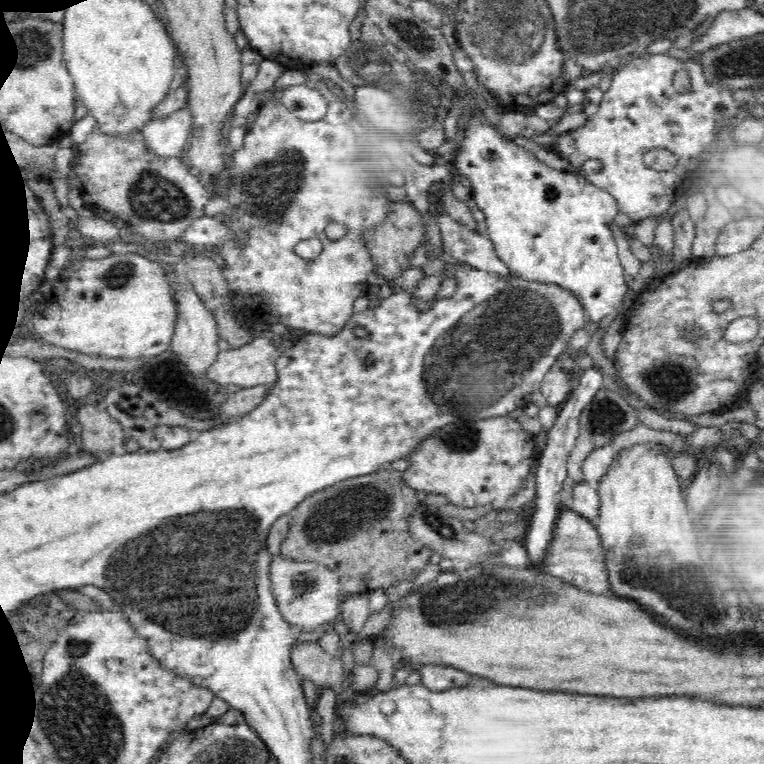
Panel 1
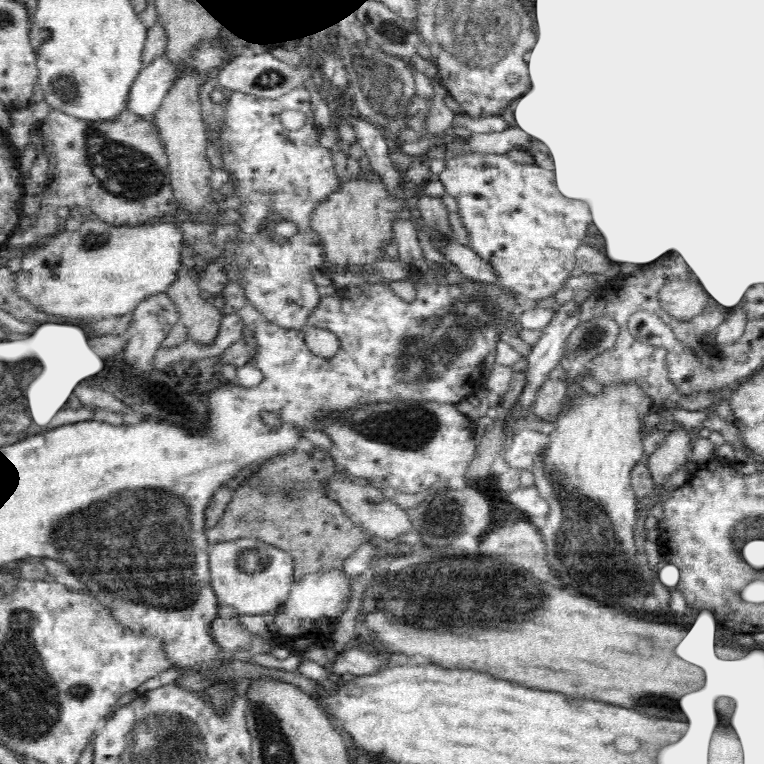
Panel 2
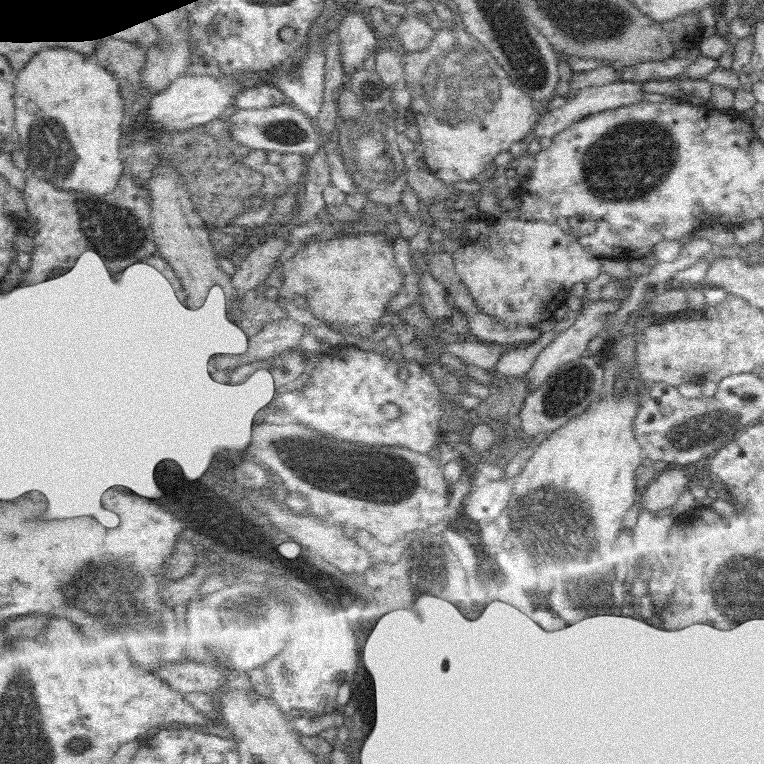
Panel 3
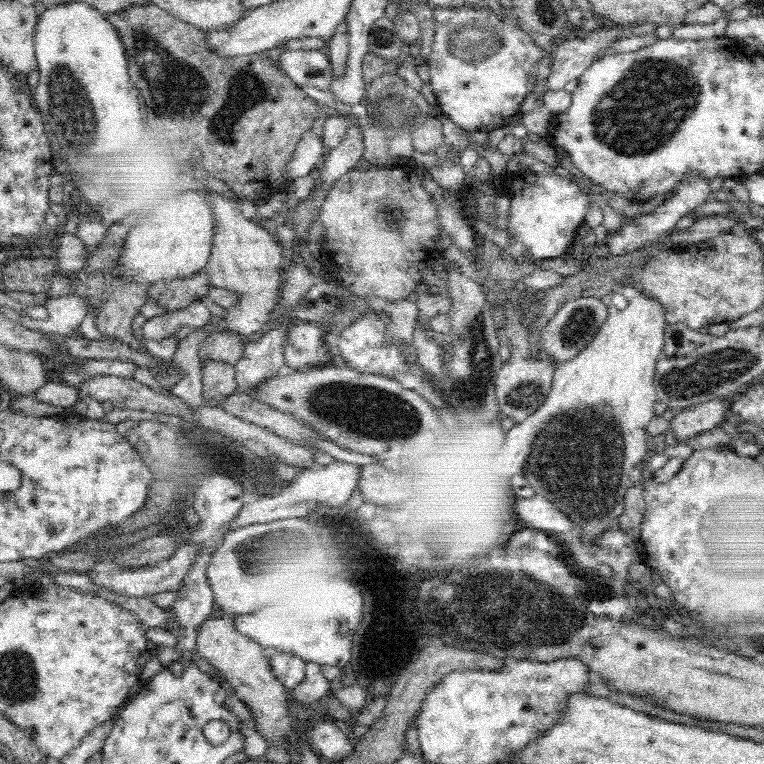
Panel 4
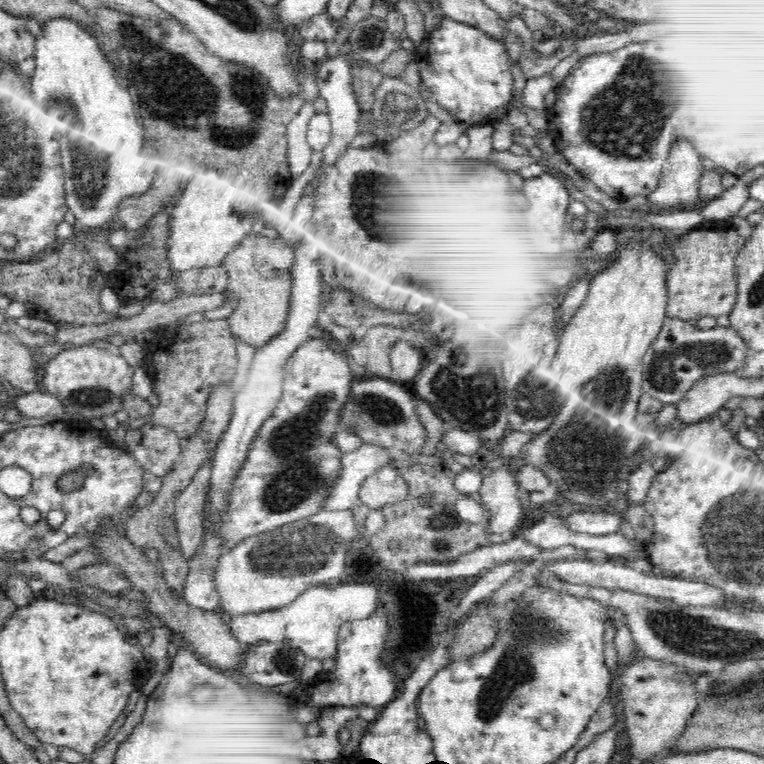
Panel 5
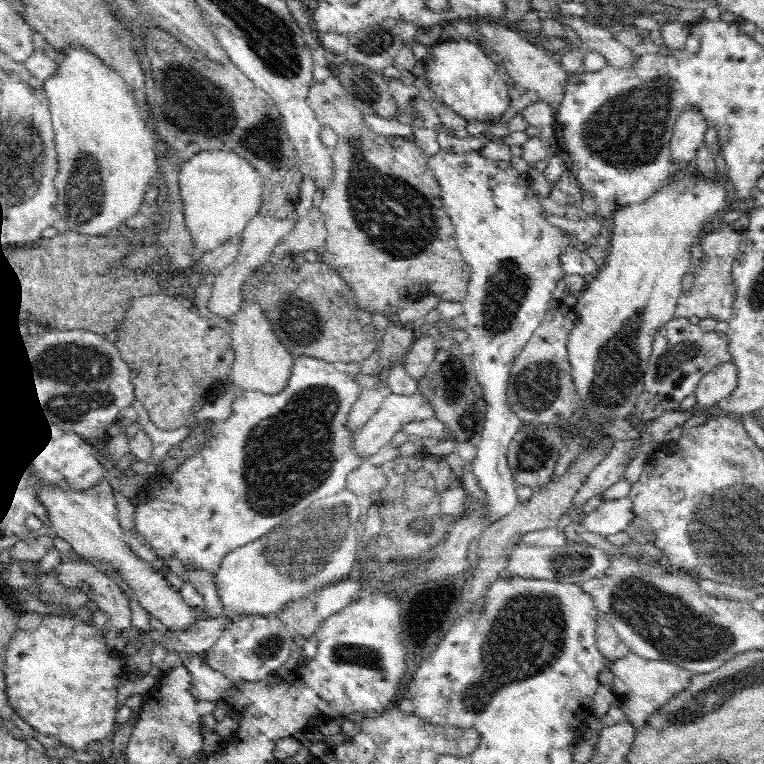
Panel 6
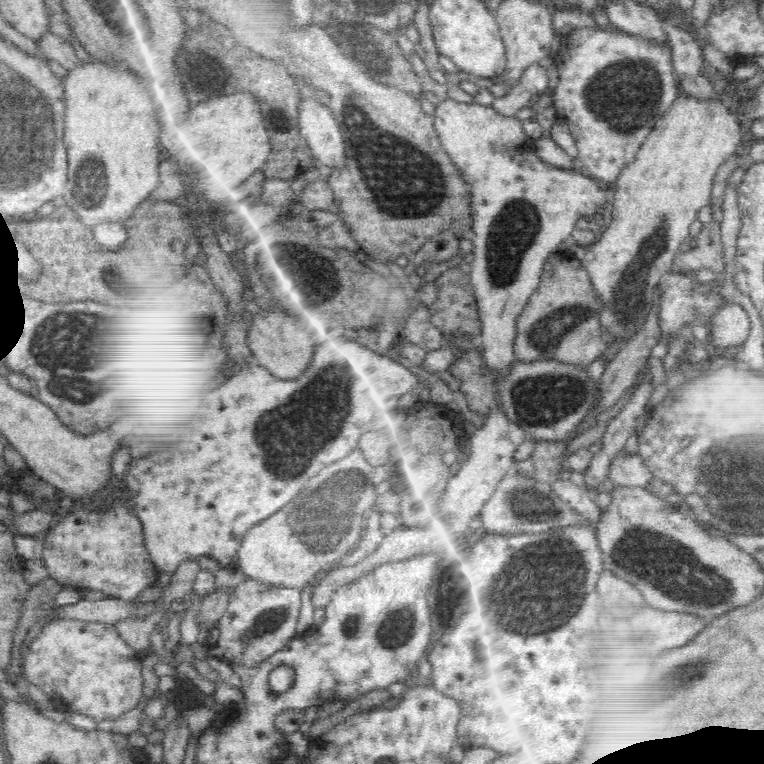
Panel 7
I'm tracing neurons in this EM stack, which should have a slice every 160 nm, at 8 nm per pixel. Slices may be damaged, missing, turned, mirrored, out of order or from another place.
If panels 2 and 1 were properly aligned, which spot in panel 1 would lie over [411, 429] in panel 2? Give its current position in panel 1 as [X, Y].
[460, 442]

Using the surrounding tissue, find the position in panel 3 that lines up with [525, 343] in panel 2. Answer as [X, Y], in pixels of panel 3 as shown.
[509, 398]

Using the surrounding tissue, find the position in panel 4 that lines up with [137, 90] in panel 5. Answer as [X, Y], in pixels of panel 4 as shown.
[144, 94]

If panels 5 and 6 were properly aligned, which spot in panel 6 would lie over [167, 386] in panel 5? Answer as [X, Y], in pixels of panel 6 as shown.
[160, 382]

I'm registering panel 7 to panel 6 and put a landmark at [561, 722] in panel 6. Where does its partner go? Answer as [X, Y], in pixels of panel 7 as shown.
[574, 677]

